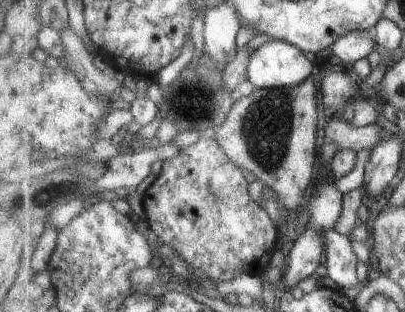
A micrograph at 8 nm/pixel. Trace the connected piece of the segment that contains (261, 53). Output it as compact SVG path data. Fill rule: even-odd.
M273 40L254 51L249 63L249 80L255 89L291 88L303 84L317 64L296 44Z

